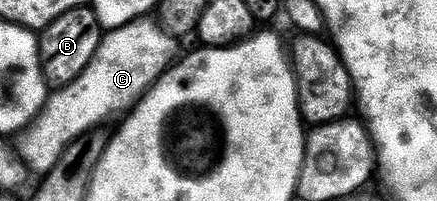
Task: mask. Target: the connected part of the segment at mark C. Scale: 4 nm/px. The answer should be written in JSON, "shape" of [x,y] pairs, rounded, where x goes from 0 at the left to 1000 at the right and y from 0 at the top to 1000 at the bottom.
{"shape":[[[341,100],[300,104],[275,144],[252,149],[222,234],[222,274],[213,274],[204,333],[195,333],[195,353],[185,353],[185,373],[167,393],[167,413],[128,438],[110,478],[108,512],[89,577],[41,687],[46,701],[43,721],[39,716],[39,756],[69,846],[80,856],[82,841],[89,871],[108,866],[140,791],[144,756],[181,682],[197,682],[211,652],[224,647],[217,637],[240,617],[252,582],[279,587],[297,562],[325,502],[327,478],[346,448],[348,423],[357,423],[364,388],[391,338],[396,318],[391,279],[400,264],[403,209],[373,144],[366,144],[352,100]]]}

